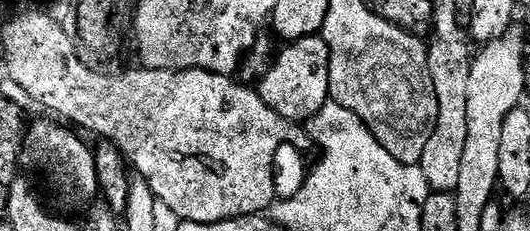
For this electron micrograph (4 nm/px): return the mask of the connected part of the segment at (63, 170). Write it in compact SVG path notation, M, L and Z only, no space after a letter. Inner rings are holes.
M56 120L48 121L52 122L36 122L33 126L31 123L27 127L24 139L26 162L37 166L48 177L49 184L57 186L66 197L85 204L95 203L100 194L100 181L93 149L88 148L67 125Z

